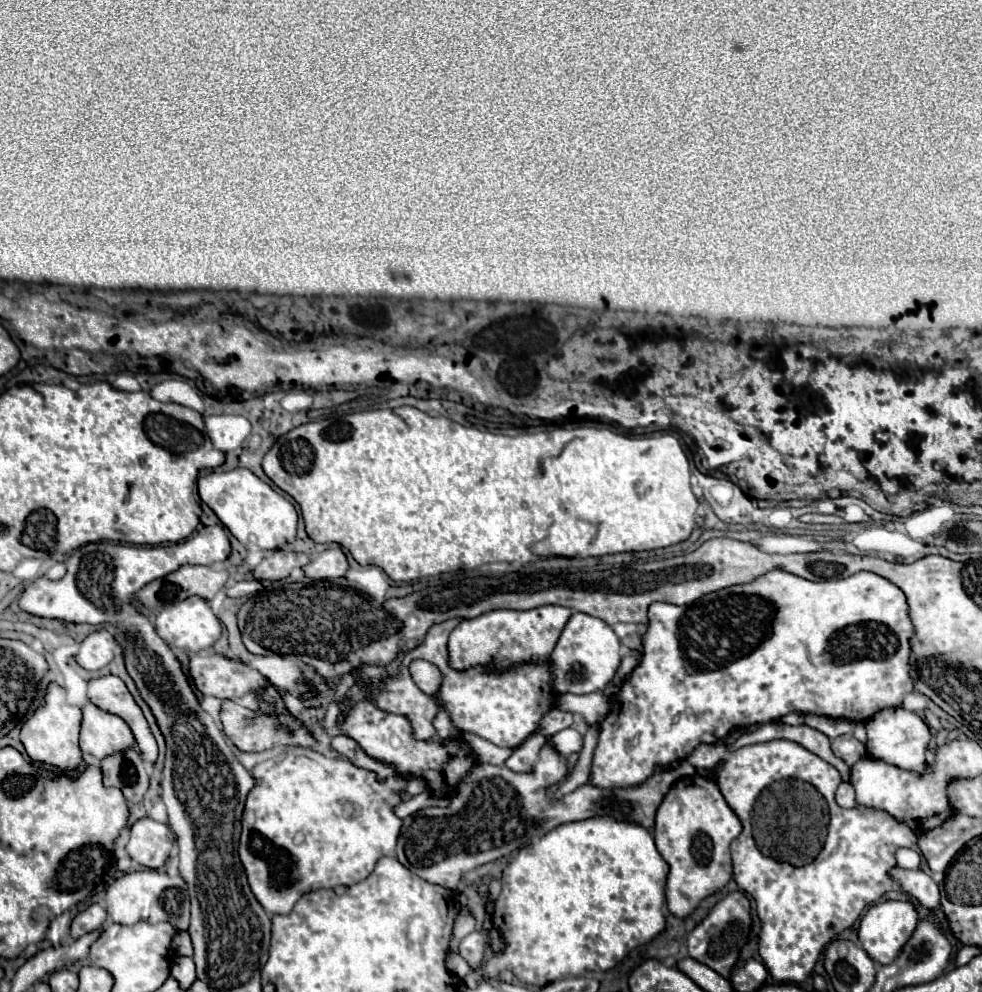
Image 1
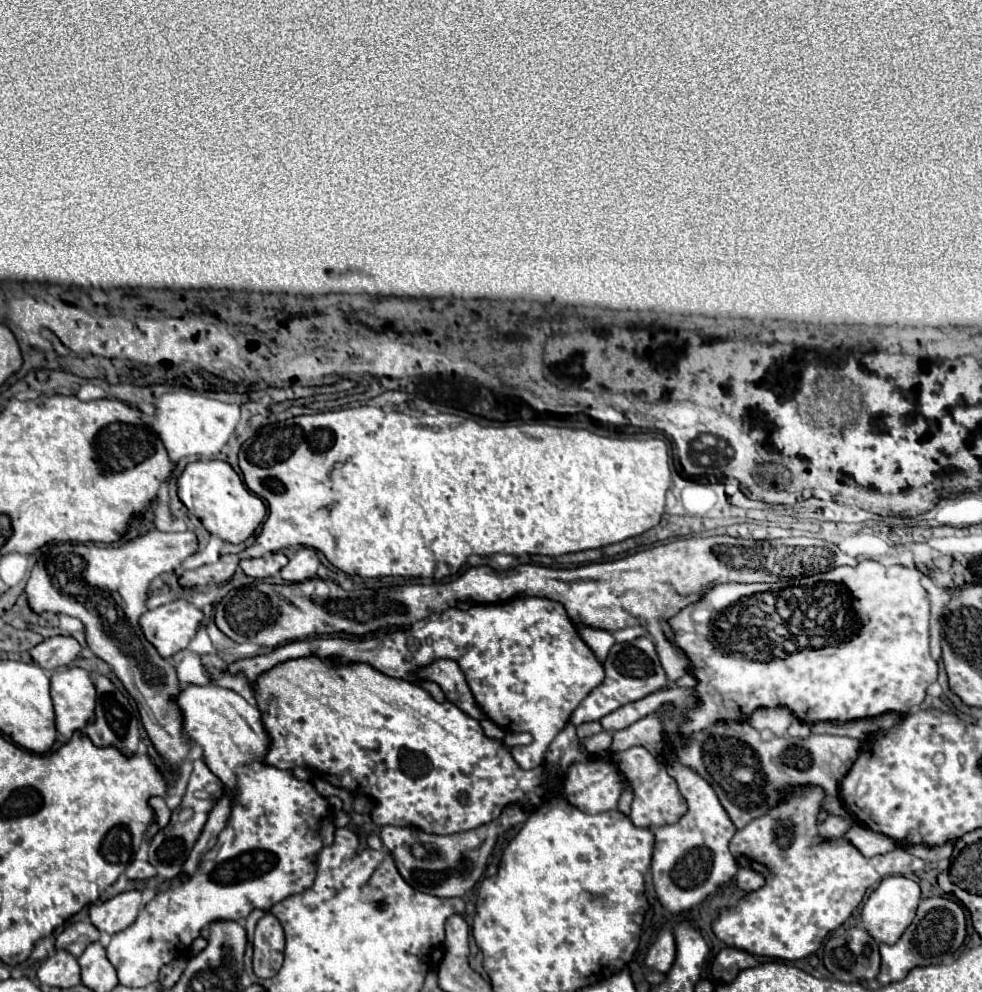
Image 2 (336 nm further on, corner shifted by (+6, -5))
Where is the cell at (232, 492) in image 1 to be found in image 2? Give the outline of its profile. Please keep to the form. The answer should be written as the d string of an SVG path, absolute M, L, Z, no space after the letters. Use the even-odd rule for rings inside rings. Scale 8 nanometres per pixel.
M211 459L187 463L177 479L177 495L181 503L189 509L189 513L193 513L211 535L217 535L223 541L235 545L251 537L255 529L263 523L267 513L263 501L243 485L239 475L225 461Z

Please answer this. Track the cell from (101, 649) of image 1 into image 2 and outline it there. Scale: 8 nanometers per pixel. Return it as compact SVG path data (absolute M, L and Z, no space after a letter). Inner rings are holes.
M51 637L35 645L29 653L41 669L55 671L57 667L67 667L73 659L77 659L81 645L73 637Z

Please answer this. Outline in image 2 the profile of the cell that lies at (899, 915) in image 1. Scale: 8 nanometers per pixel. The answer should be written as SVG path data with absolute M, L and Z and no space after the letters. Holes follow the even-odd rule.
M889 875L885 877L879 887L869 895L865 901L865 907L861 911L863 927L881 943L895 943L903 931L909 927L909 923L915 919L917 905L921 901L921 889L913 879L907 879L903 875Z

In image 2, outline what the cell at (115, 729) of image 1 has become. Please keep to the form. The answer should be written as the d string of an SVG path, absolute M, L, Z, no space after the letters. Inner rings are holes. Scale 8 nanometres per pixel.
M67 667L51 675L51 699L59 737L68 741L73 731L83 729L93 719L95 687L85 669Z

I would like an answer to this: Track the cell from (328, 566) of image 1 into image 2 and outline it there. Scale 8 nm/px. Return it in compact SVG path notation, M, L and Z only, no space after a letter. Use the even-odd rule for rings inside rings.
M301 547L295 551L295 555L289 559L289 563L281 569L281 577L285 581L305 581L317 577L317 567L319 567L319 557L315 549Z

